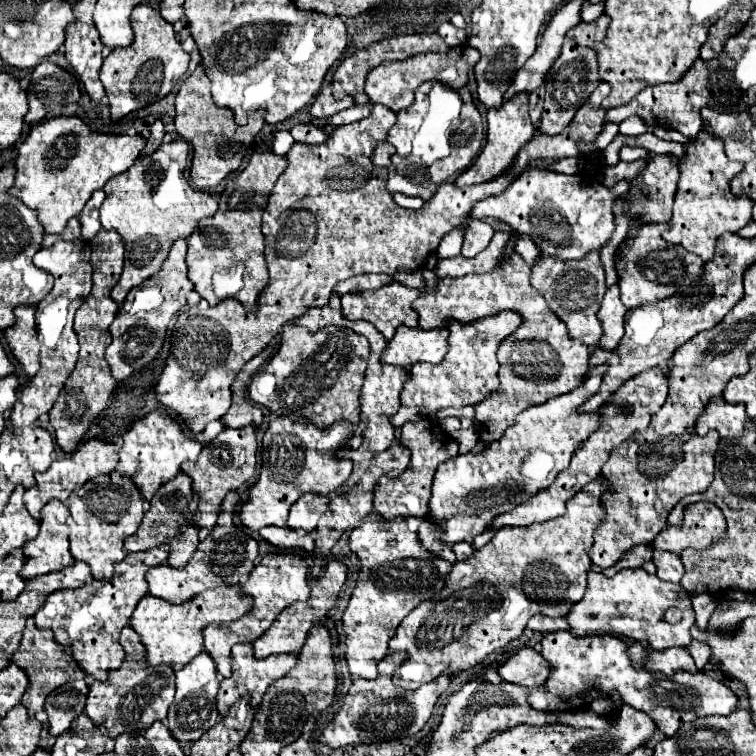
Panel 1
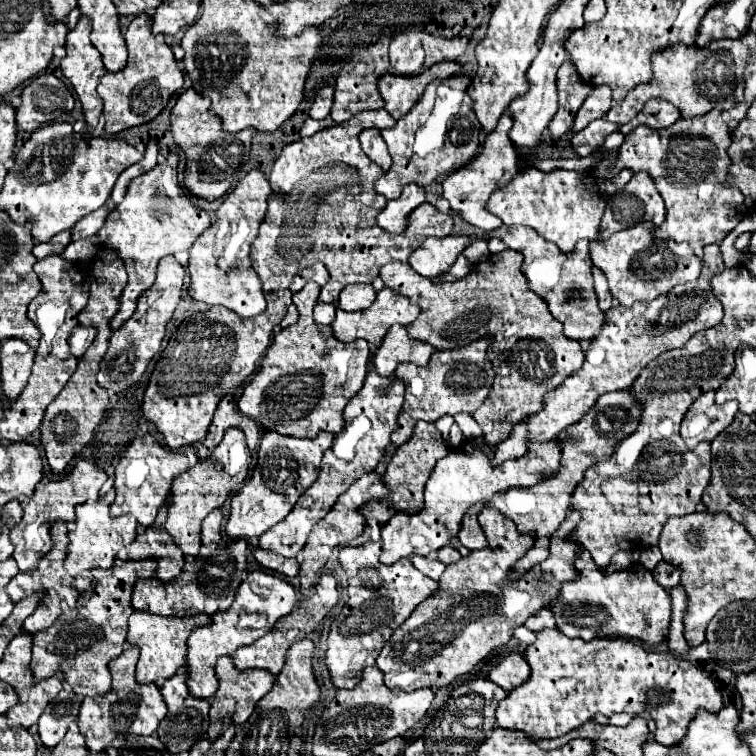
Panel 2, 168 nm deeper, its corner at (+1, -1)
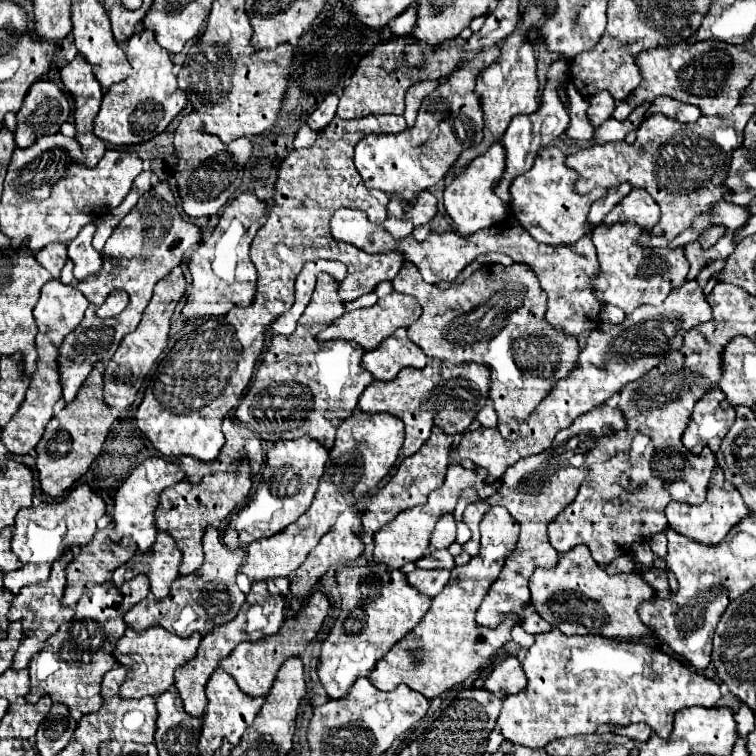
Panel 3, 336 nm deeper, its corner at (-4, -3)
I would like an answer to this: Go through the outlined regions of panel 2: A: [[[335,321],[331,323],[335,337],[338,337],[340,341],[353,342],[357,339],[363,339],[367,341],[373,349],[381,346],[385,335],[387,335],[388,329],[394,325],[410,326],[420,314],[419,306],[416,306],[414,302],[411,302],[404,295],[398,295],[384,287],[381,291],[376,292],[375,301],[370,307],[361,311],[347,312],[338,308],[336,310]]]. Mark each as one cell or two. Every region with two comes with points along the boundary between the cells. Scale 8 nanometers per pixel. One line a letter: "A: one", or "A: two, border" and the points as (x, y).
A: one

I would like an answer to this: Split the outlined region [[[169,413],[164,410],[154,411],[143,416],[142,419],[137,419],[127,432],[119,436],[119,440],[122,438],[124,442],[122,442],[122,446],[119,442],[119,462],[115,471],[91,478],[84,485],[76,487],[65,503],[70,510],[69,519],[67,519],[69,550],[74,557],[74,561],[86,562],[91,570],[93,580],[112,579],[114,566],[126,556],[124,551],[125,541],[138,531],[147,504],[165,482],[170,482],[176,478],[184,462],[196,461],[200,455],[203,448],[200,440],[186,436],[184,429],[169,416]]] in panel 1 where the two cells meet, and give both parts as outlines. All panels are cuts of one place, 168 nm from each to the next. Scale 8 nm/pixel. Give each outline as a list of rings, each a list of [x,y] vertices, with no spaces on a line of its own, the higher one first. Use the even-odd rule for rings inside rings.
[[[164,410],[150,412],[142,419],[137,419],[127,432],[119,436],[119,440],[122,438],[124,442],[122,446],[119,442],[119,462],[115,472],[135,483],[146,504],[149,504],[165,482],[176,478],[184,462],[196,461],[203,448],[200,440],[185,435],[184,429],[169,416],[169,413]]]
[[[112,471],[76,487],[65,504],[70,510],[67,525],[74,561],[86,562],[93,580],[112,579],[114,566],[126,556],[125,541],[138,531],[147,508],[140,490],[131,479]]]

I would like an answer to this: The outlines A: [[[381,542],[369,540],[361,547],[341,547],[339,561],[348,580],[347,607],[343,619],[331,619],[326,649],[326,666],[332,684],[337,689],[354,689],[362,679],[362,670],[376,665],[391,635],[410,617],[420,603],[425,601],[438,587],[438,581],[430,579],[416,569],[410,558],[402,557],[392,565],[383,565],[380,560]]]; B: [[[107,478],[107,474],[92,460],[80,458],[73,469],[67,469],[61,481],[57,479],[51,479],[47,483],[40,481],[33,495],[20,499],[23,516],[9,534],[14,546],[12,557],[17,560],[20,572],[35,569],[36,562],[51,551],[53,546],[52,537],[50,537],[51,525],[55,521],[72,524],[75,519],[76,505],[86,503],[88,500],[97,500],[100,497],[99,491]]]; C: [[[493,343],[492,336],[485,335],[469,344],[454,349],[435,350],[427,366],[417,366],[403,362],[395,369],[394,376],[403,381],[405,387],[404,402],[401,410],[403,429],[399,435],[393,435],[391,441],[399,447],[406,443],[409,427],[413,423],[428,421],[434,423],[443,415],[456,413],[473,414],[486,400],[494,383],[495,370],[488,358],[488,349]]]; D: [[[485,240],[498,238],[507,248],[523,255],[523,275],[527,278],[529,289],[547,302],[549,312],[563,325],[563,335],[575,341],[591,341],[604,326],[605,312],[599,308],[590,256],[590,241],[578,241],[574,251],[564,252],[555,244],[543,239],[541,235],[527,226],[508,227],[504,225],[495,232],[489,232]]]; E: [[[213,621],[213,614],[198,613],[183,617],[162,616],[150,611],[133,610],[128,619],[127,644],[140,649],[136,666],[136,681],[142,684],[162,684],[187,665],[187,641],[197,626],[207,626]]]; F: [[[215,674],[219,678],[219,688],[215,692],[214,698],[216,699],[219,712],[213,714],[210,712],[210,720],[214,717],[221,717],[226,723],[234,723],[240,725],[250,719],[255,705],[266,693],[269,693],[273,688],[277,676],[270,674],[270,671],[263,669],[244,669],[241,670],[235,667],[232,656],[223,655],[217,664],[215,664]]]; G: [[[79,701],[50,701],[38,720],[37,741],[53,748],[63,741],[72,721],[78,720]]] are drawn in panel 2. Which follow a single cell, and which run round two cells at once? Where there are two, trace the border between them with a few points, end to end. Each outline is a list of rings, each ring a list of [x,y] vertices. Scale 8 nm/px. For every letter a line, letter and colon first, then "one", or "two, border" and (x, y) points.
A: one
B: one
C: one
D: one
E: one
F: one
G: one

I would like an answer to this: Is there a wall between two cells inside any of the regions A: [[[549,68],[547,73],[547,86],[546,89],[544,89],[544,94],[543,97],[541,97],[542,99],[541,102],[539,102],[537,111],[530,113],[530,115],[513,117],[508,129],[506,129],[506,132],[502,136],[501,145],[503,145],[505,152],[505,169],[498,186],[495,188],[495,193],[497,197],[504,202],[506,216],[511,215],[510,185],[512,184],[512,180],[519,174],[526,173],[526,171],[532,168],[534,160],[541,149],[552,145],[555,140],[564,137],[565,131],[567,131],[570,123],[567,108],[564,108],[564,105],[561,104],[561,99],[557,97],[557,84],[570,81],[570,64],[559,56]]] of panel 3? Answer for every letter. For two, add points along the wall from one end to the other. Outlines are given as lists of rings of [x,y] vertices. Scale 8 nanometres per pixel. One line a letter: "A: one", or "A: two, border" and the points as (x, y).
A: one

